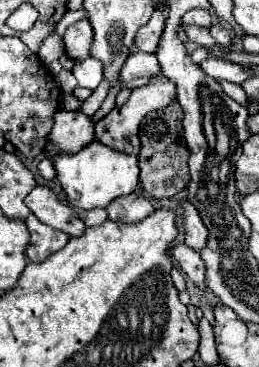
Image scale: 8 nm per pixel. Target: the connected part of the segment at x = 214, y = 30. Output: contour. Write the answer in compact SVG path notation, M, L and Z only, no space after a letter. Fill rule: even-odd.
M212 25L212 27L210 27L210 33L212 33L212 37L214 37L222 47L230 47L230 45L232 45L232 37L230 37L230 31L228 31L226 27L222 27L222 25Z

